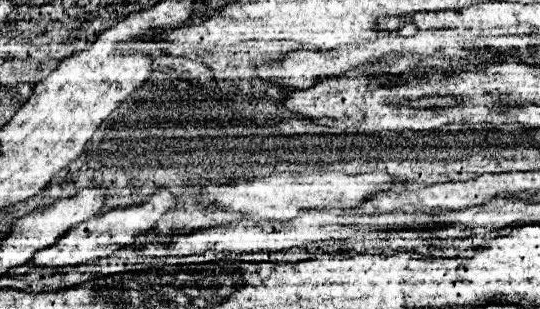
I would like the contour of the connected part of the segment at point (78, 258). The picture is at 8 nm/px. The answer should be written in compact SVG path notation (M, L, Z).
M74 225L54 247L38 251L38 255L32 257L32 263L36 267L74 267L98 259L94 257L98 241L88 241L82 233L84 229Z

